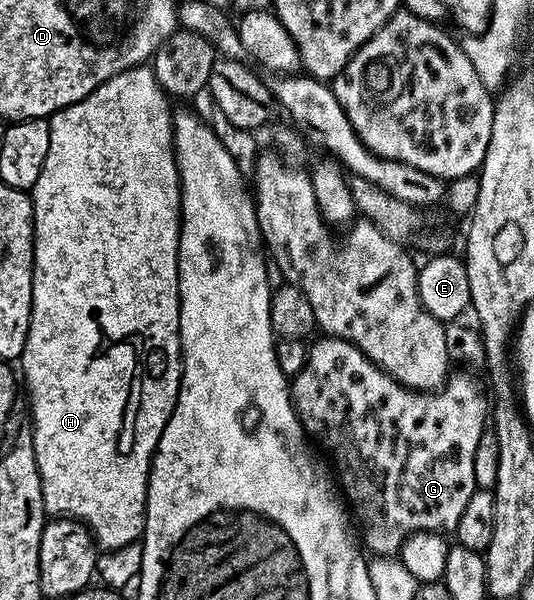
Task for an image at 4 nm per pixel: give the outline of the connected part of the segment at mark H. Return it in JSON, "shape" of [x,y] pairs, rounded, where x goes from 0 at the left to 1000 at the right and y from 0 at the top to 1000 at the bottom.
{"shape":[[[264,107],[247,110],[242,117],[221,120],[206,133],[199,133],[169,160],[116,180],[109,188],[90,198],[94,213],[94,253],[86,253],[86,273],[79,273],[79,287],[71,293],[67,305],[60,308],[56,328],[60,332],[60,378],[64,393],[64,420],[60,422],[60,532],[52,542],[52,558],[49,573],[39,587],[34,608],[45,615],[41,637],[52,642],[52,650],[60,655],[60,738],[64,753],[71,767],[71,780],[79,793],[79,820],[82,822],[82,847],[92,858],[118,860],[122,863],[140,863],[146,870],[155,870],[172,885],[180,908],[189,918],[200,920],[219,917],[230,910],[243,908],[245,903],[262,903],[270,887],[270,855],[277,845],[277,788],[285,785],[285,762],[292,758],[292,742],[318,700],[324,680],[330,678],[330,662],[337,652],[337,482],[333,480],[333,400],[337,398],[337,295],[330,278],[330,255],[322,245],[322,192],[324,178],[315,178],[318,172],[316,158],[307,155],[305,147],[296,140],[292,123],[285,118],[283,108]]]}

